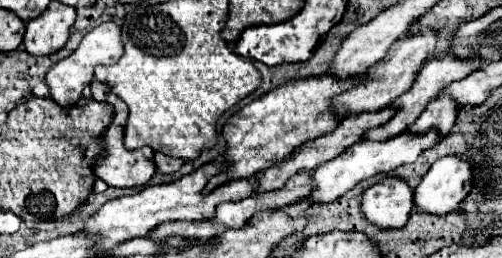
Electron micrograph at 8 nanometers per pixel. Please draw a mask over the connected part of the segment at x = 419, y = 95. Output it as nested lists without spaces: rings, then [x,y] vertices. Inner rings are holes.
[[[446,53],[446,55],[438,57],[438,59],[428,61],[428,63],[422,67],[422,71],[418,73],[418,79],[416,79],[414,87],[412,87],[408,93],[404,93],[402,97],[398,97],[398,99],[394,101],[394,105],[398,107],[396,115],[394,115],[386,125],[376,127],[376,129],[370,129],[370,131],[366,133],[366,137],[368,137],[368,139],[374,139],[374,141],[384,141],[384,139],[390,139],[390,137],[394,137],[394,135],[400,135],[402,131],[406,131],[406,129],[420,117],[420,113],[426,109],[426,105],[428,105],[432,99],[438,97],[438,93],[442,91],[442,87],[448,87],[450,83],[460,81],[462,77],[470,75],[470,73],[476,71],[478,67],[480,67],[480,59],[458,59],[454,53]]]

